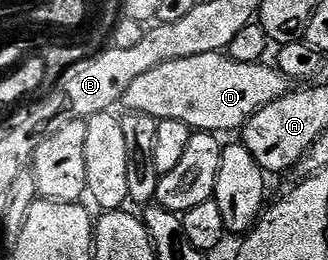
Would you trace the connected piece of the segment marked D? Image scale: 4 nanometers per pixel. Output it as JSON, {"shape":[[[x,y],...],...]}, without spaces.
{"shape":[[[226,52],[206,53],[205,55],[189,55],[189,59],[173,59],[153,67],[153,71],[145,71],[145,75],[137,75],[133,83],[129,83],[129,91],[125,91],[122,104],[130,112],[141,115],[153,115],[160,122],[165,119],[177,119],[185,123],[192,131],[202,131],[216,135],[224,135],[230,129],[242,130],[261,107],[281,99],[289,91],[289,82],[277,67],[271,69],[267,63],[237,63]]]}

